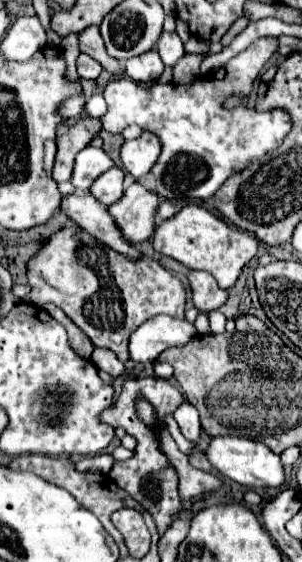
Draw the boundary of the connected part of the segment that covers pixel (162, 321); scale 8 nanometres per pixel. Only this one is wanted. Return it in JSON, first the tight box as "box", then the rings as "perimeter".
{"box":[130,315,196,361],"perimeter":[[[158,315],[136,329],[130,337],[130,357],[132,361],[156,361],[158,355],[168,347],[180,347],[196,335],[196,327],[186,319],[176,319],[170,315]]]}

